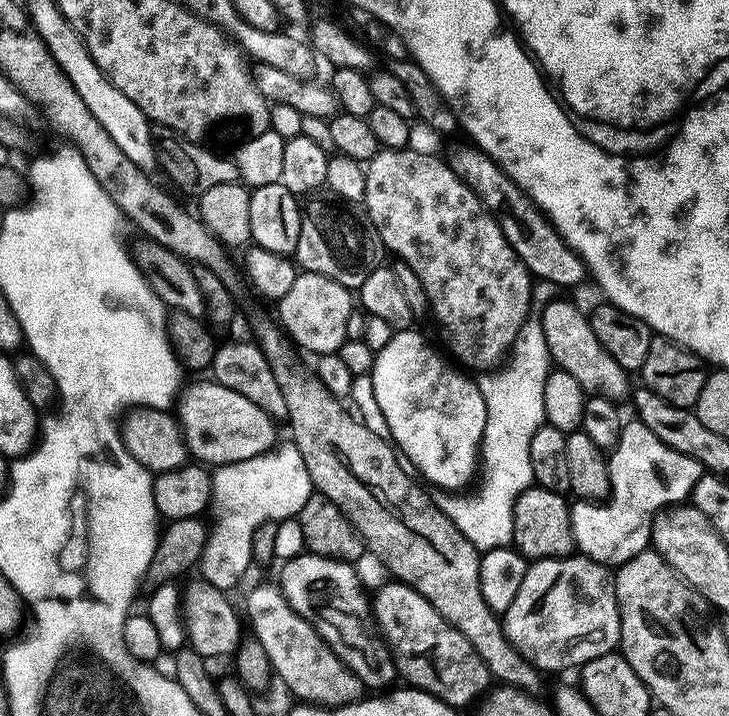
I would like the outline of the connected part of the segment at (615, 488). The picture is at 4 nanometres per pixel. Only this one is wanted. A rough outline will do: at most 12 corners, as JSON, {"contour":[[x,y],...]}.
{"contour":[[641,420],[620,430],[606,502],[571,505],[576,548],[619,566],[649,547],[660,509],[691,497],[698,461]]}

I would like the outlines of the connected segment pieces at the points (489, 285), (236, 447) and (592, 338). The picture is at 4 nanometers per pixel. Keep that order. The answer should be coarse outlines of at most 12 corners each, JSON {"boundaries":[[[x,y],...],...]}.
{"boundaries":[[[385,148],[363,211],[465,369],[492,370],[534,277],[447,163]],[[215,382],[183,389],[188,451],[208,466],[277,447],[277,421]],[[552,300],[538,316],[551,363],[588,396],[623,401],[624,371],[588,312]]]}

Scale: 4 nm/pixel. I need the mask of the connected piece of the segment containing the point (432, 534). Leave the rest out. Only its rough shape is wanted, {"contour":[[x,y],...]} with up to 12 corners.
{"contour":[[295,367],[273,370],[313,489],[399,583],[535,698],[481,553],[397,449]]}

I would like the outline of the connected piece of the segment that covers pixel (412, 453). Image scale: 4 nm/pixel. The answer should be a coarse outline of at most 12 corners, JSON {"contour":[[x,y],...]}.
{"contour":[[416,330],[370,373],[388,436],[440,488],[470,483],[486,402]]}

